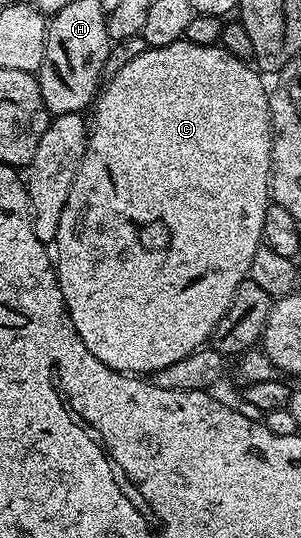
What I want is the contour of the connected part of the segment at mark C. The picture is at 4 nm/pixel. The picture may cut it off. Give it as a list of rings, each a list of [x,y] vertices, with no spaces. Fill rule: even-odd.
[[[183,40],[173,42],[167,46],[151,46],[144,52],[140,52],[140,56],[136,56],[136,60],[128,60],[128,64],[124,64],[124,68],[120,68],[120,72],[116,72],[116,76],[112,76],[101,87],[96,98],[96,105],[93,107],[93,110],[95,109],[94,122],[92,118],[92,129],[89,131],[86,140],[86,151],[80,160],[76,180],[72,180],[72,188],[68,192],[64,212],[60,212],[60,228],[56,228],[53,245],[58,246],[58,254],[56,250],[56,269],[66,311],[70,313],[72,324],[76,328],[80,340],[84,340],[88,352],[92,352],[92,356],[96,356],[96,360],[100,360],[108,368],[129,372],[135,376],[150,376],[153,375],[155,370],[168,368],[168,364],[174,364],[176,360],[181,360],[182,357],[188,356],[192,351],[203,349],[211,341],[216,324],[220,324],[224,312],[228,312],[228,304],[232,304],[232,296],[236,296],[236,288],[240,288],[240,284],[247,281],[252,268],[252,256],[256,256],[256,248],[264,245],[262,240],[264,212],[268,212],[268,208],[272,205],[272,195],[270,193],[270,95],[268,86],[262,83],[261,77],[263,78],[263,75],[247,59],[237,58],[220,44],[205,46],[204,44],[192,44]]]

